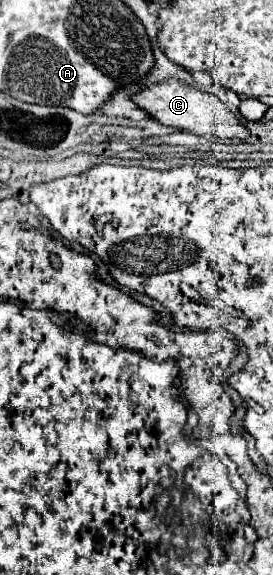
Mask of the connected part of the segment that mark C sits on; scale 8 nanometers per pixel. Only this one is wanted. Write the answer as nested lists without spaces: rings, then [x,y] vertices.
[[[168,80],[160,86],[150,86],[140,94],[136,94],[134,102],[158,122],[170,128],[192,132],[196,136],[218,136],[218,138],[238,138],[238,140],[246,140],[250,136],[250,130],[242,124],[242,120],[236,114],[232,114],[214,94],[196,90],[186,82]]]

